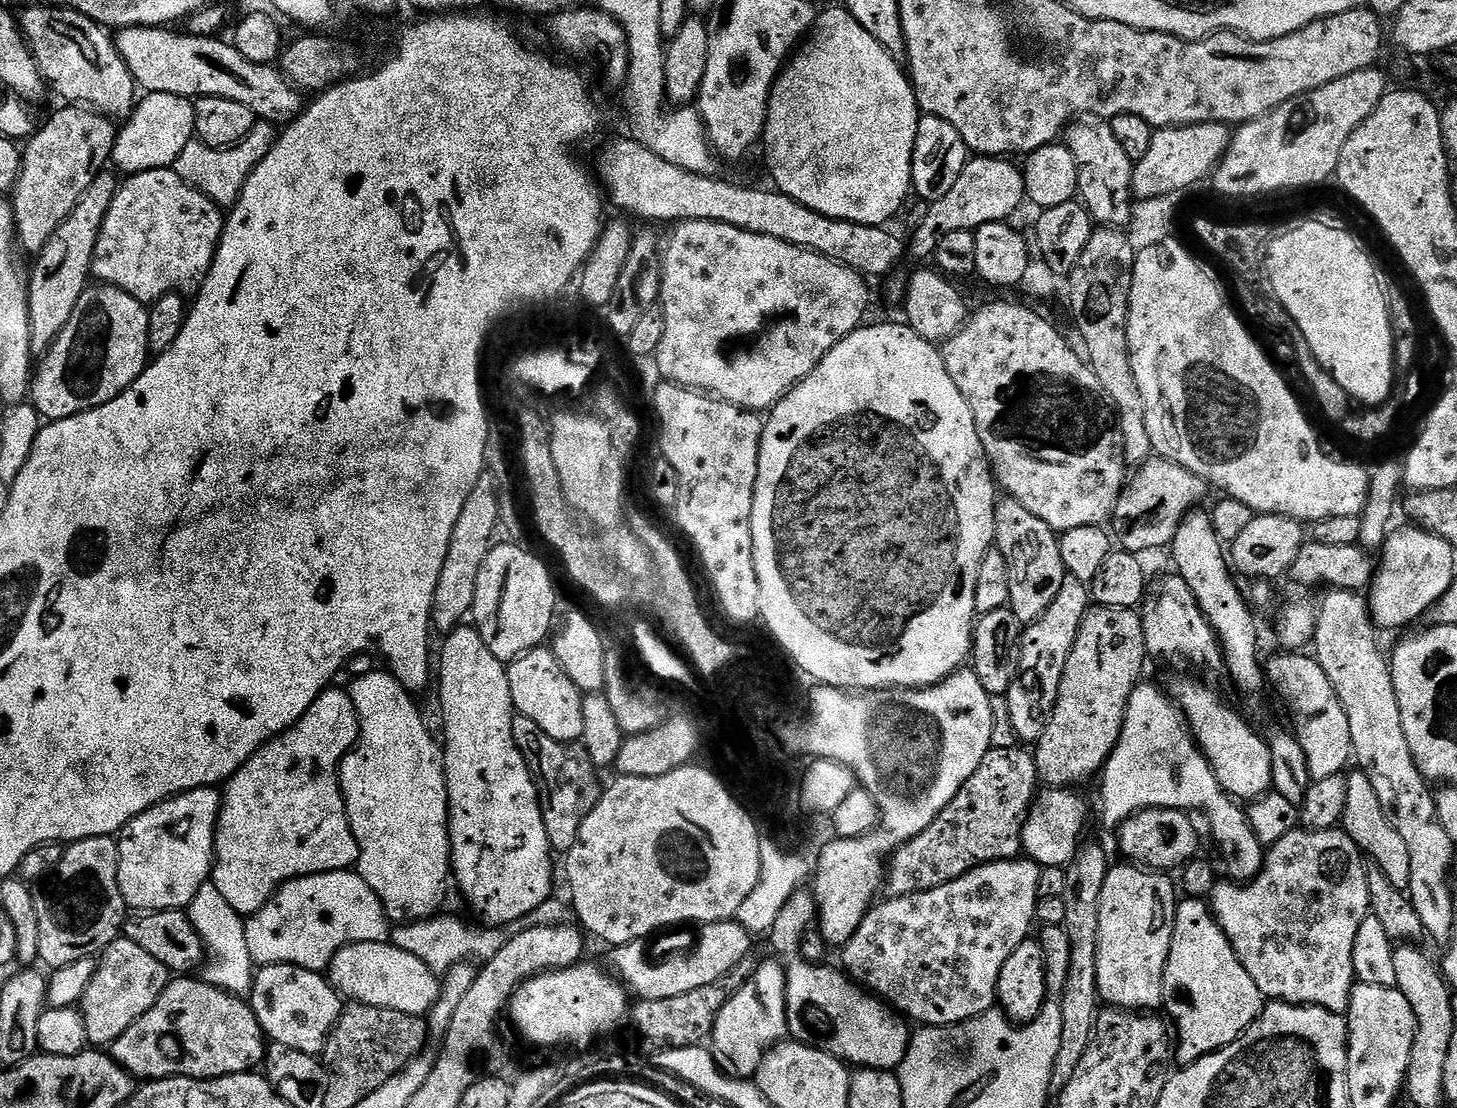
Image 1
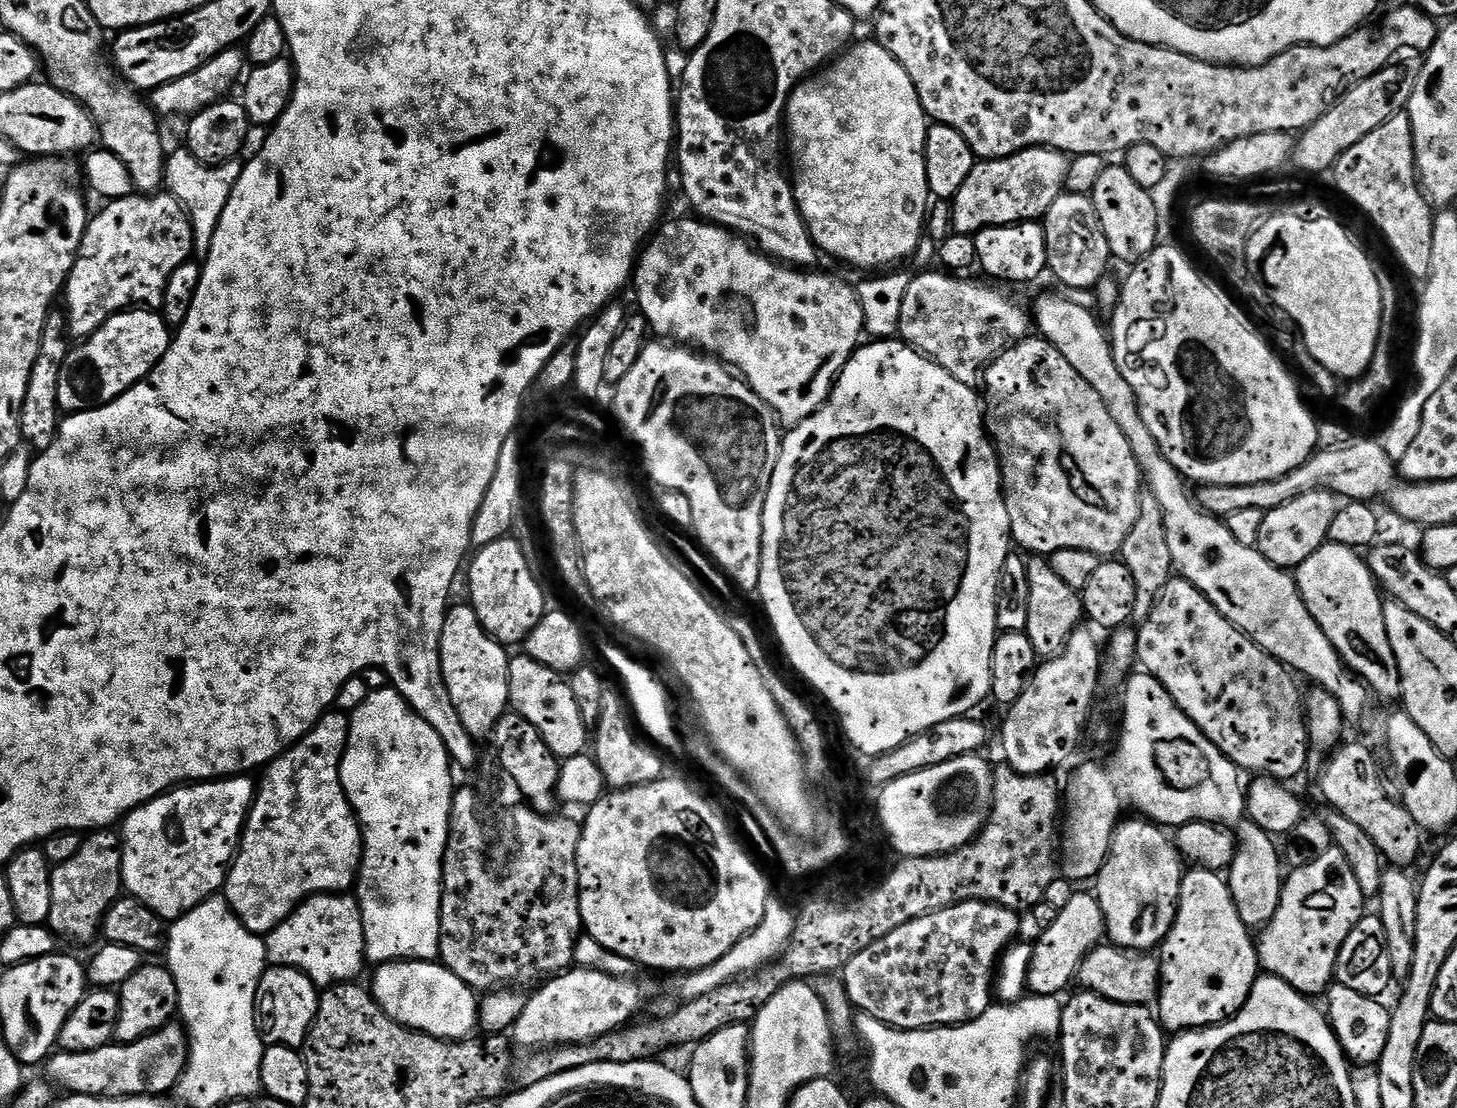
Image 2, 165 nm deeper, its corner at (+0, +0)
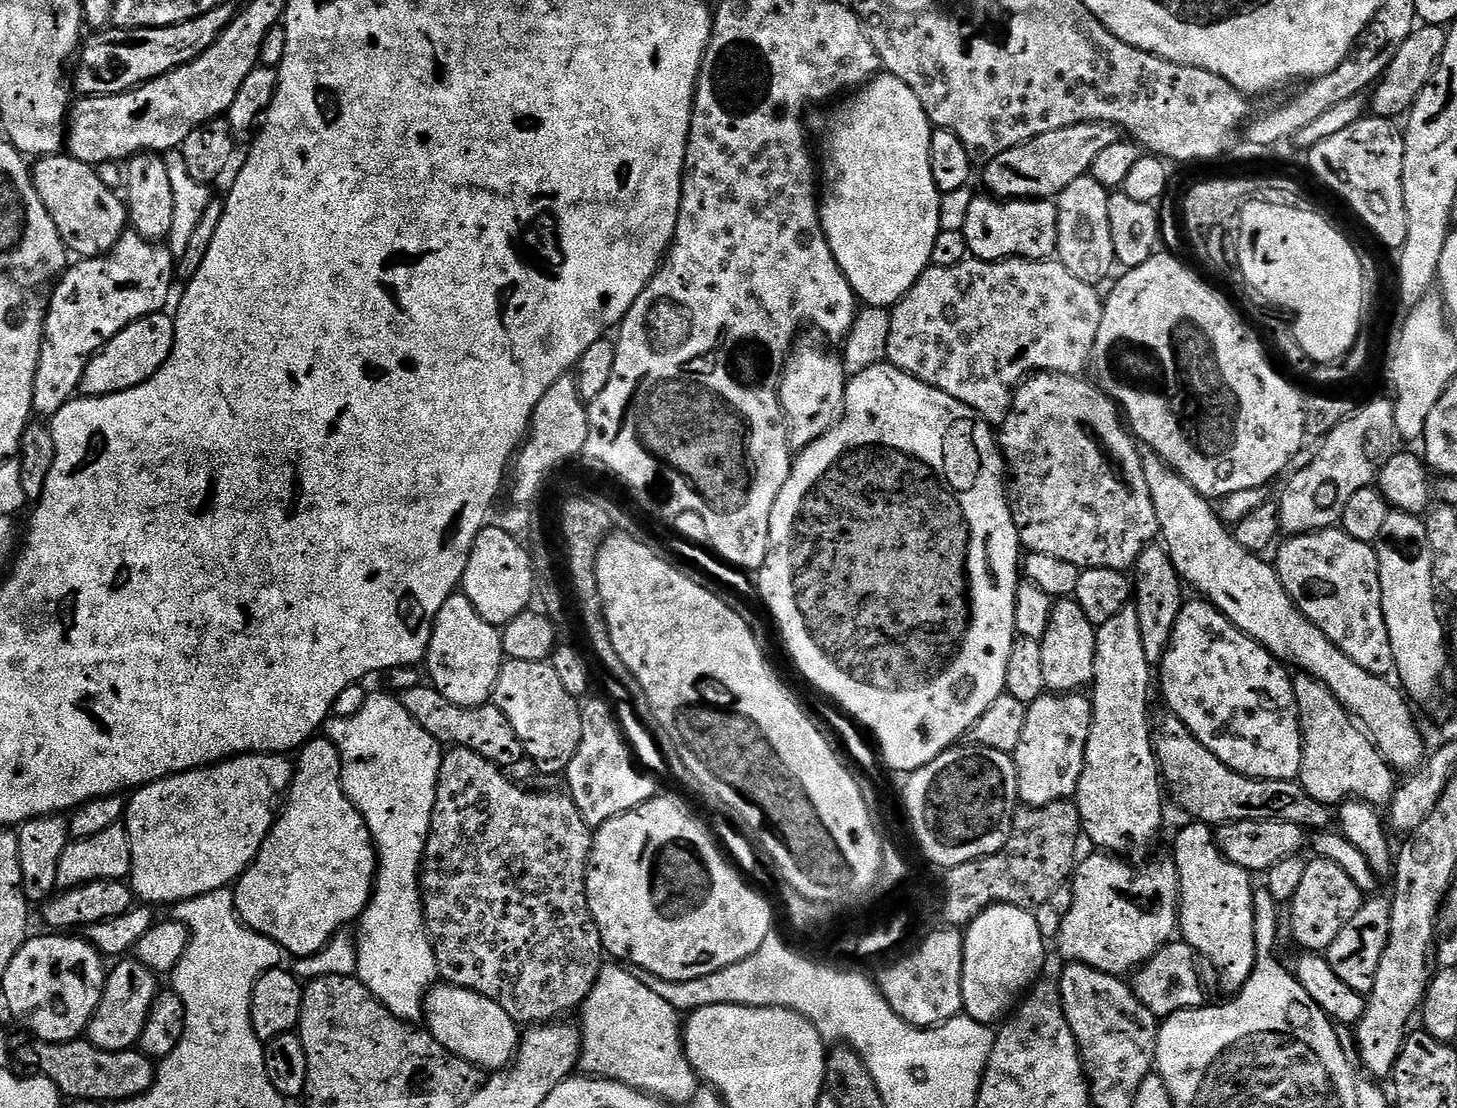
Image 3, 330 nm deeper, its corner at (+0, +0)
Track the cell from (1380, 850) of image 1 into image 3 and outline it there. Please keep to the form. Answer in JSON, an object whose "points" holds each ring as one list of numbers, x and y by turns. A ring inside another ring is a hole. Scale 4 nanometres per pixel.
{"points":[[1300,674,1293,679,1292,685,1298,702,1300,733,1304,736,1304,757,1298,782,1306,794,1329,806,1339,806,1353,798,1377,806,1391,804,1398,780,1395,780,1394,769,1369,740,1368,733,1354,723,1338,698,1334,698,1322,682]]}

